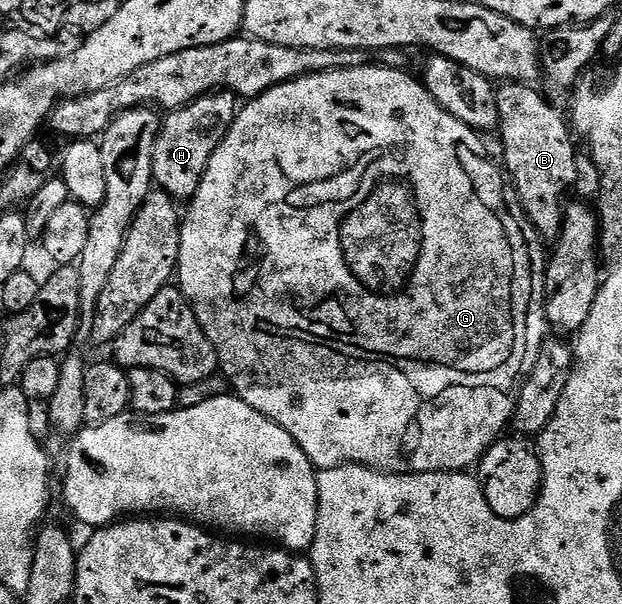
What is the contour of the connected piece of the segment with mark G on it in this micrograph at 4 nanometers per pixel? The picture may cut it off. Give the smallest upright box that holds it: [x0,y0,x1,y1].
[178,63,546,473]

